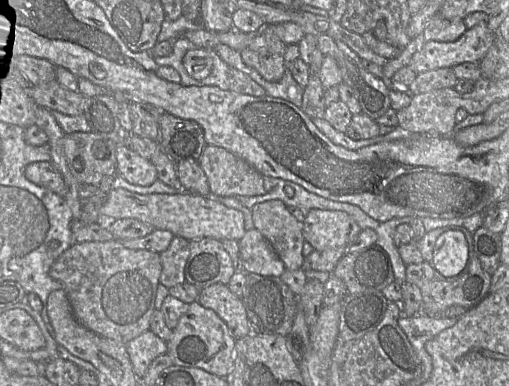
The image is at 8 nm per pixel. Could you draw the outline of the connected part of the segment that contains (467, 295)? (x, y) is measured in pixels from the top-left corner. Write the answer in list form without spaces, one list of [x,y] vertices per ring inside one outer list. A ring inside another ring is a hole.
[[[476,254],[469,267],[459,276],[450,279],[437,279],[434,269],[429,263],[423,261],[420,264],[406,266],[406,281],[415,284],[422,294],[422,312],[428,316],[439,316],[443,311],[452,306],[472,308],[481,302],[490,292],[491,275],[481,266]]]

